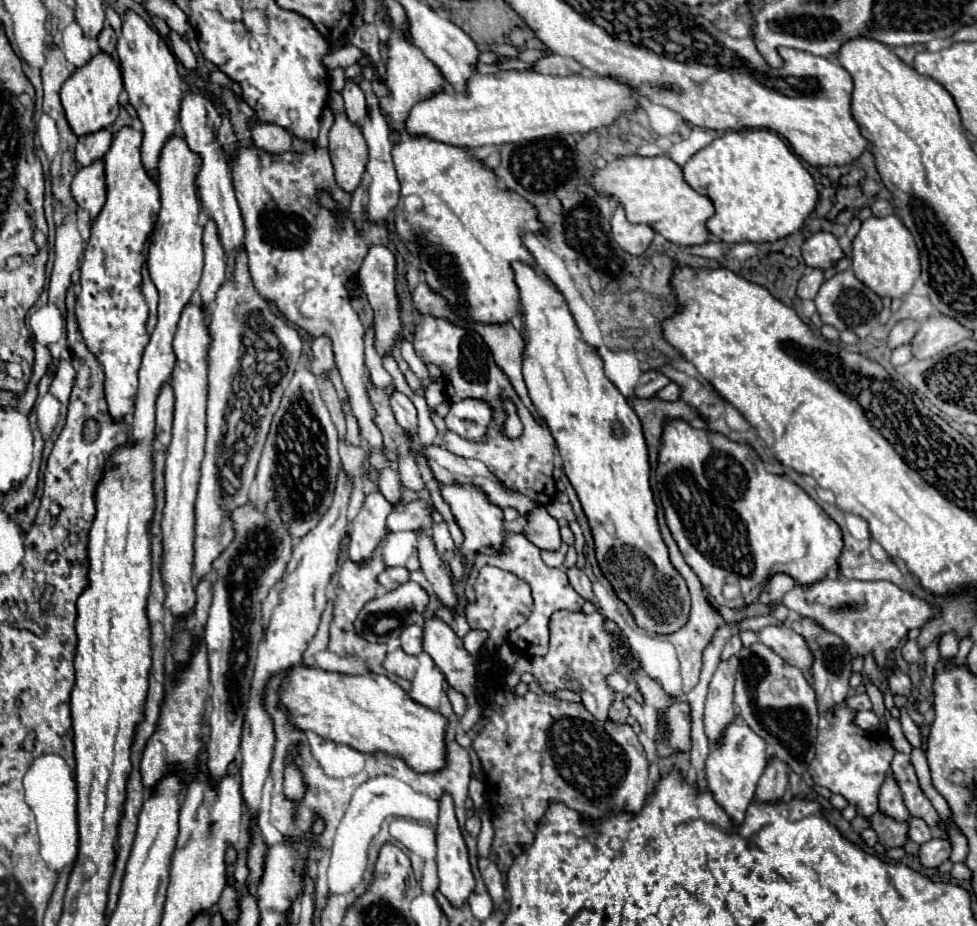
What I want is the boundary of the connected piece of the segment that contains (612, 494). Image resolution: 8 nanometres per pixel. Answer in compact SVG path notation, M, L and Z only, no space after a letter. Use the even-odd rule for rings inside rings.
M512 262L514 280L520 292L520 308L524 318L524 330L528 340L522 352L522 374L528 388L528 396L536 406L536 412L546 420L552 432L560 456L564 460L564 474L574 486L584 514L590 522L596 542L596 558L604 576L612 582L614 592L624 600L640 628L648 634L670 634L688 622L690 594L684 578L674 570L668 548L660 536L656 520L656 504L650 490L650 464L648 450L642 438L642 426L634 414L630 402L620 390L606 378L604 364L594 346L582 340L582 332L576 326L564 294L534 266L524 262Z

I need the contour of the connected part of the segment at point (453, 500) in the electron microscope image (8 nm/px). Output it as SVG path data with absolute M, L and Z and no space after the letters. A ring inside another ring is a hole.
M440 484L440 492L444 502L450 506L460 530L464 532L464 550L466 552L484 552L484 554L496 554L502 550L504 540L504 518L502 508L492 504L482 490L476 486L462 486L462 484Z

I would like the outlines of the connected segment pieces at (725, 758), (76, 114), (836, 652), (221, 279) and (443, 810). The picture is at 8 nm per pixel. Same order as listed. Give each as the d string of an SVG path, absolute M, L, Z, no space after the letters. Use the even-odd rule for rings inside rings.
M736 718L736 722L726 726L722 738L710 746L710 754L704 766L708 788L714 794L716 802L728 812L734 824L742 824L744 820L746 808L752 802L758 780L768 764L766 756L766 740L758 738L758 734L754 734L754 730L750 730L750 726L742 722L742 718Z
M98 52L88 64L78 68L62 86L60 98L62 106L66 110L68 124L72 126L76 136L86 136L92 132L98 132L106 126L112 126L114 120L118 118L118 96L122 92L122 70L116 58L110 54Z
M796 618L790 626L810 646L810 652L814 656L812 678L814 678L814 688L816 688L816 698L818 698L818 710L826 712L828 708L836 706L838 702L842 702L846 698L846 694L850 690L848 680L852 676L852 658L854 656L850 654L850 650L846 650L846 644L842 642L842 638L838 638L836 634L830 634L828 630L822 630L822 626L818 626L816 622L810 622L810 618Z
M208 220L204 228L204 272L202 272L202 280L198 286L200 302L204 310L214 302L216 292L226 282L226 278L228 278L226 252L218 240L216 224Z
M442 794L442 798L440 798L440 814L438 814L438 824L436 824L436 844L438 844L436 866L438 866L438 878L440 878L440 892L454 906L462 906L468 900L468 896L474 892L474 876L472 876L470 862L468 862L468 848L462 838L456 816L454 816L454 802L452 802L450 794Z

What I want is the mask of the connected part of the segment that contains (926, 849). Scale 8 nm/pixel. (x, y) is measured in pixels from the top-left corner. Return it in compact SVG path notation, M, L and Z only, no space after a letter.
M932 838L930 842L922 844L920 848L920 862L926 868L938 868L944 860L948 860L952 846L944 838Z

